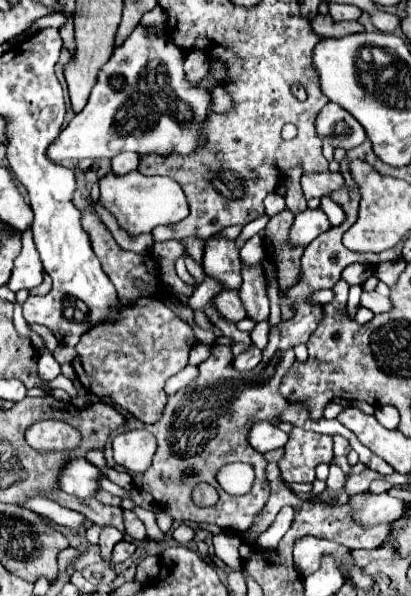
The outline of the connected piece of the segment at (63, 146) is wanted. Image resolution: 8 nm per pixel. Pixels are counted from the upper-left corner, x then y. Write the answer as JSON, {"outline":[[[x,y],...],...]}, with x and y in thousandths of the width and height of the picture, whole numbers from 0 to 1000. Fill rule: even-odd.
{"outline":[[[333,40],[314,64],[275,81],[265,104],[241,121],[212,178],[119,245],[119,265],[134,275],[202,265],[246,268],[304,252],[460,262],[504,248],[494,211],[518,188],[518,151],[504,131],[489,141],[460,141],[445,107],[450,94],[440,94],[440,81],[421,67],[401,67],[397,57],[372,57],[358,44]]]}

